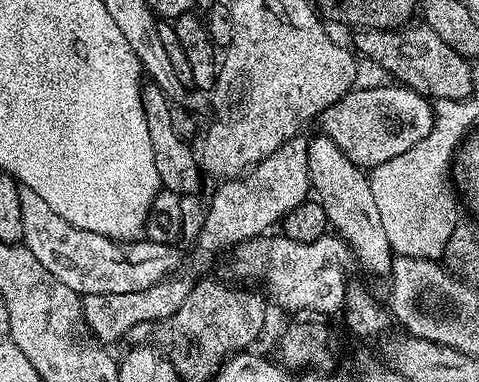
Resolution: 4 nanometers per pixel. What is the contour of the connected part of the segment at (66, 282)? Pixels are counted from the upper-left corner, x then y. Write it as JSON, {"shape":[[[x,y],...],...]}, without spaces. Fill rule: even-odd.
{"shape":[[[26,186],[19,188],[20,221],[22,245],[56,279],[61,288],[69,292],[77,291],[80,297],[86,295],[109,295],[110,293],[138,293],[150,289],[173,270],[176,247],[166,243],[151,241],[128,241],[121,246],[119,242],[108,239],[100,233],[83,231],[70,225],[62,217],[55,215]]]}

